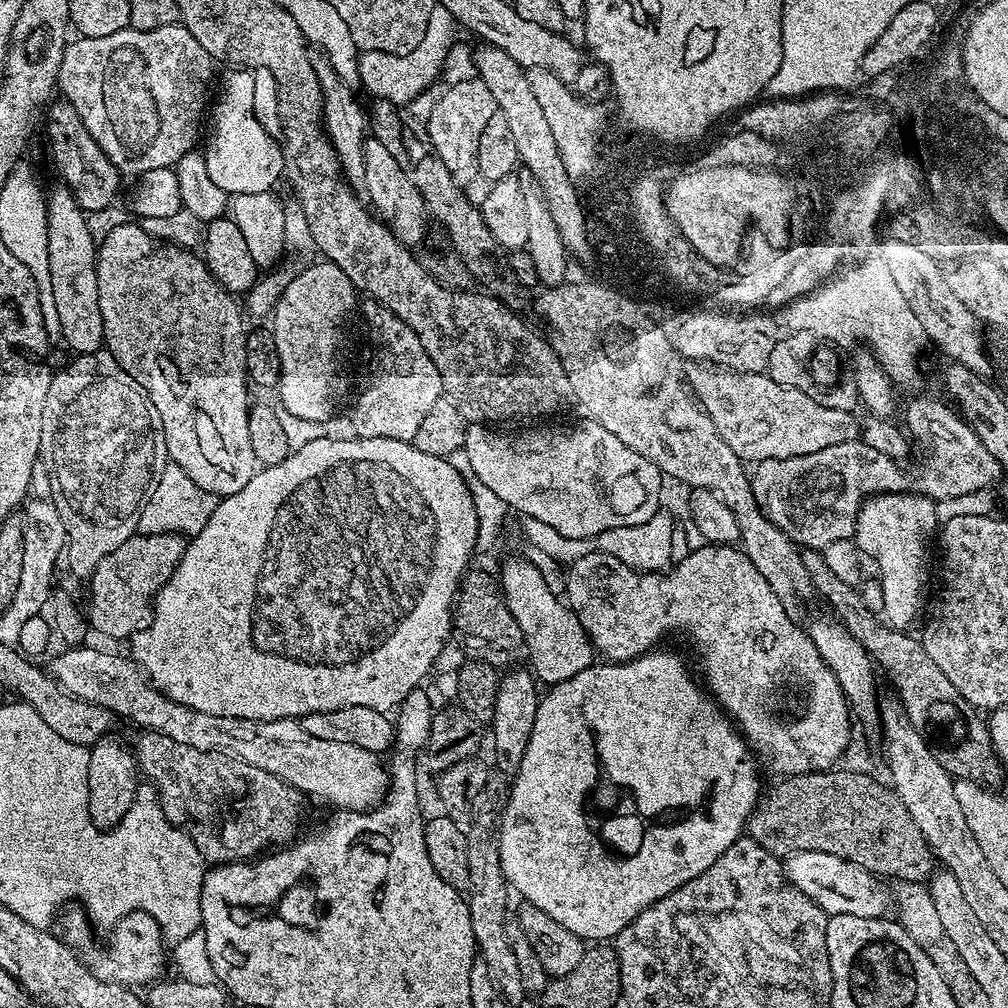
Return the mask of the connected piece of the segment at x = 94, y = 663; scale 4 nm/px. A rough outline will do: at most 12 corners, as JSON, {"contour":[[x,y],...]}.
{"contour":[[127,655],[50,662],[65,692],[145,732],[227,752],[305,797],[367,812],[379,755],[299,719],[226,718],[162,694]]}

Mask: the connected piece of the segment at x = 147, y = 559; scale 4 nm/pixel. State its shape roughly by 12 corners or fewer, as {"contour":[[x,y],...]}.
{"contour":[[139,534],[86,581],[87,627],[124,640],[152,602],[188,540]]}

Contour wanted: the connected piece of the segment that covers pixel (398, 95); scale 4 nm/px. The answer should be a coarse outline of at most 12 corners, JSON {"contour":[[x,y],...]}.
{"contour":[[433,7],[404,56],[360,53],[369,97],[408,106],[437,83],[454,21]]}

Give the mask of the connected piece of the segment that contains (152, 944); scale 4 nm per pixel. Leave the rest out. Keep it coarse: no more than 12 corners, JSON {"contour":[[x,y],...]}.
{"contour":[[145,912],[111,929],[86,964],[106,982],[151,985],[166,941]]}

